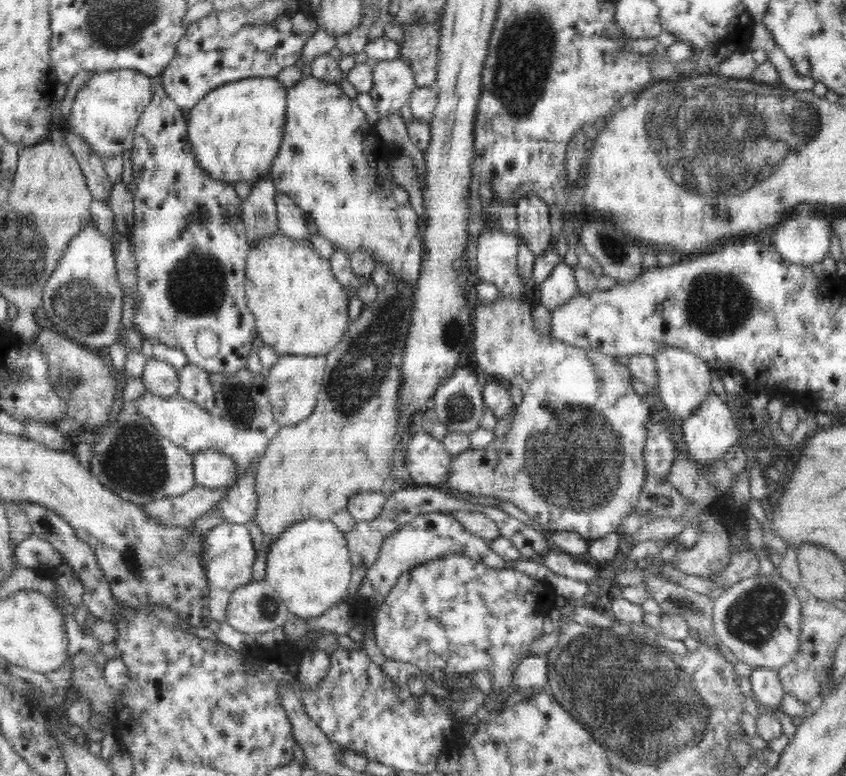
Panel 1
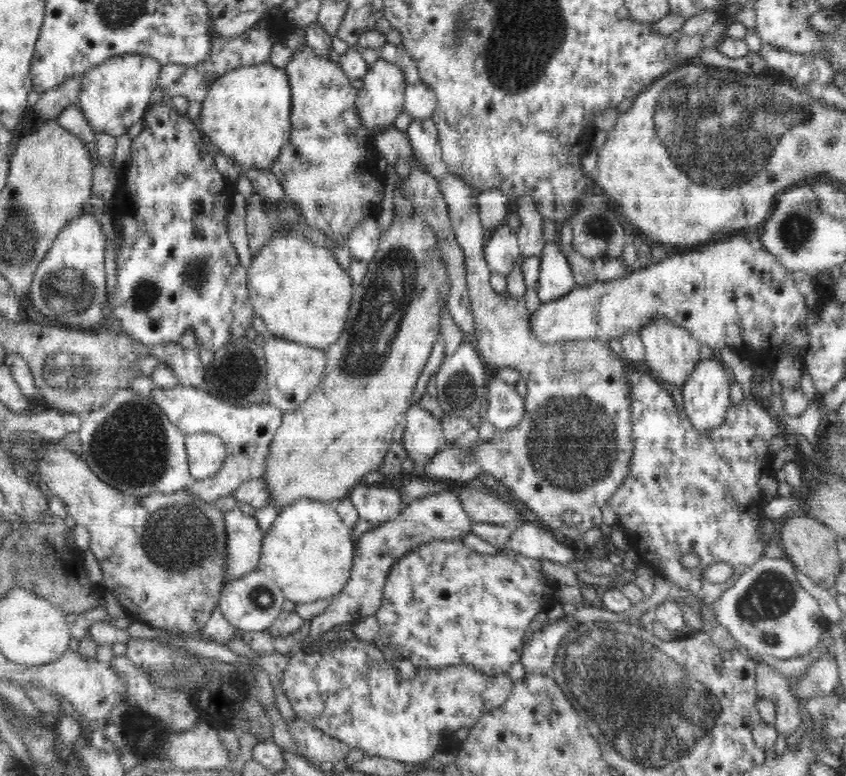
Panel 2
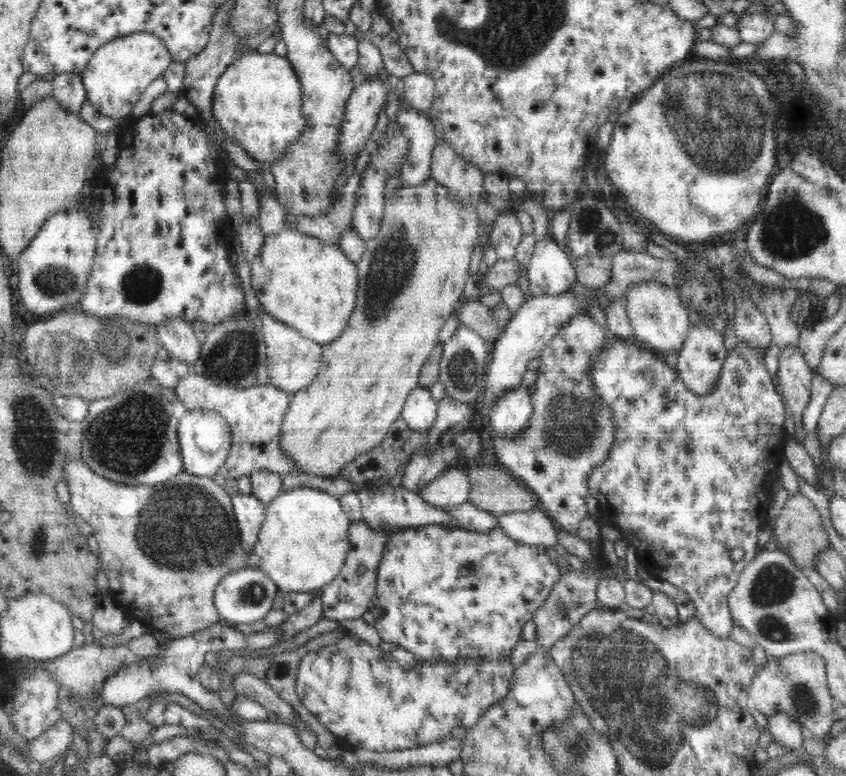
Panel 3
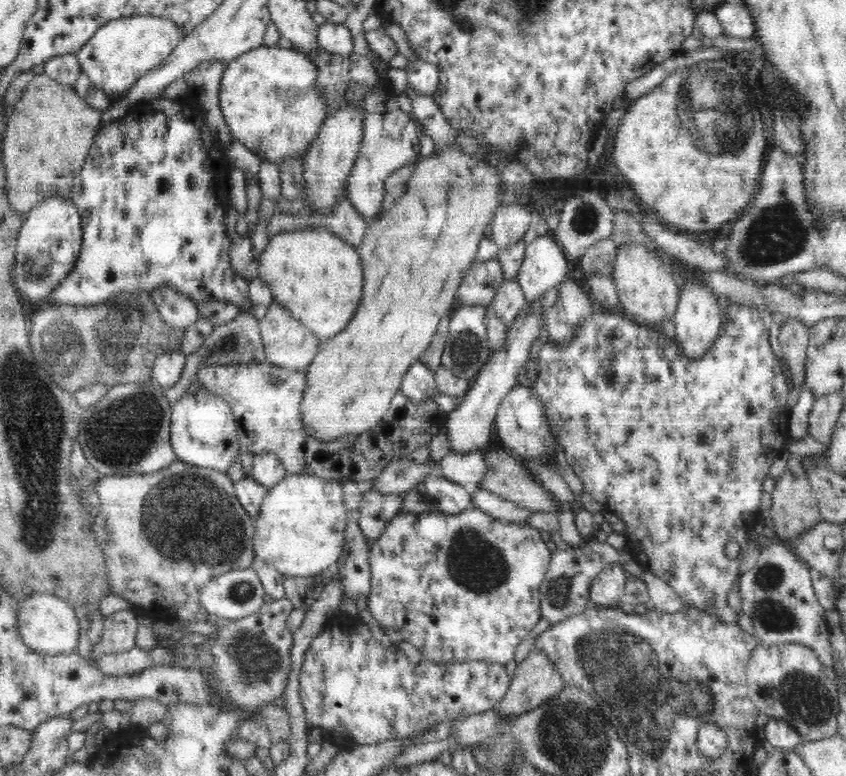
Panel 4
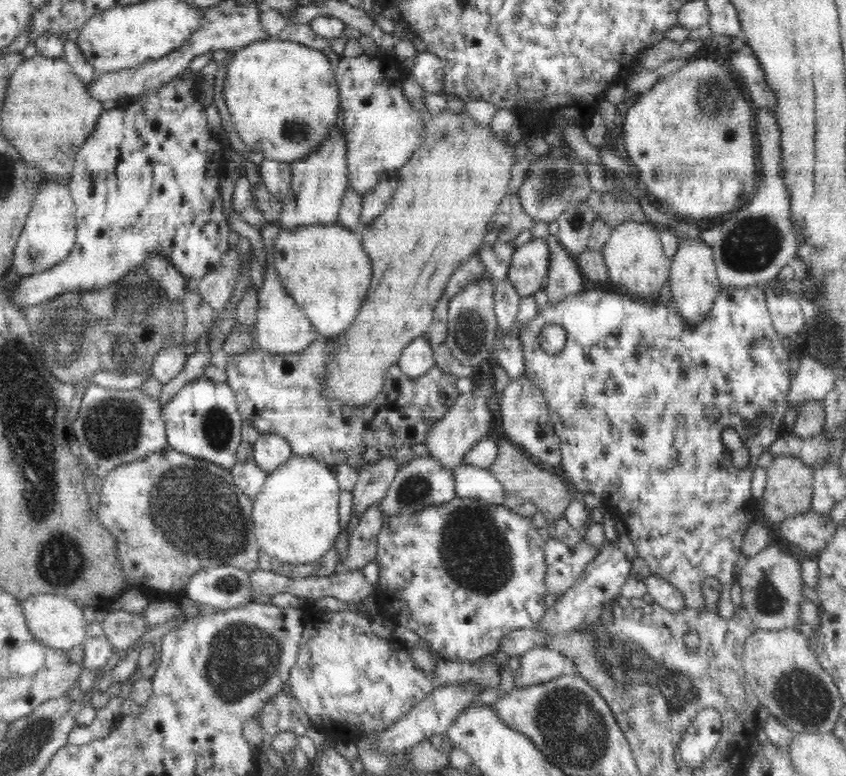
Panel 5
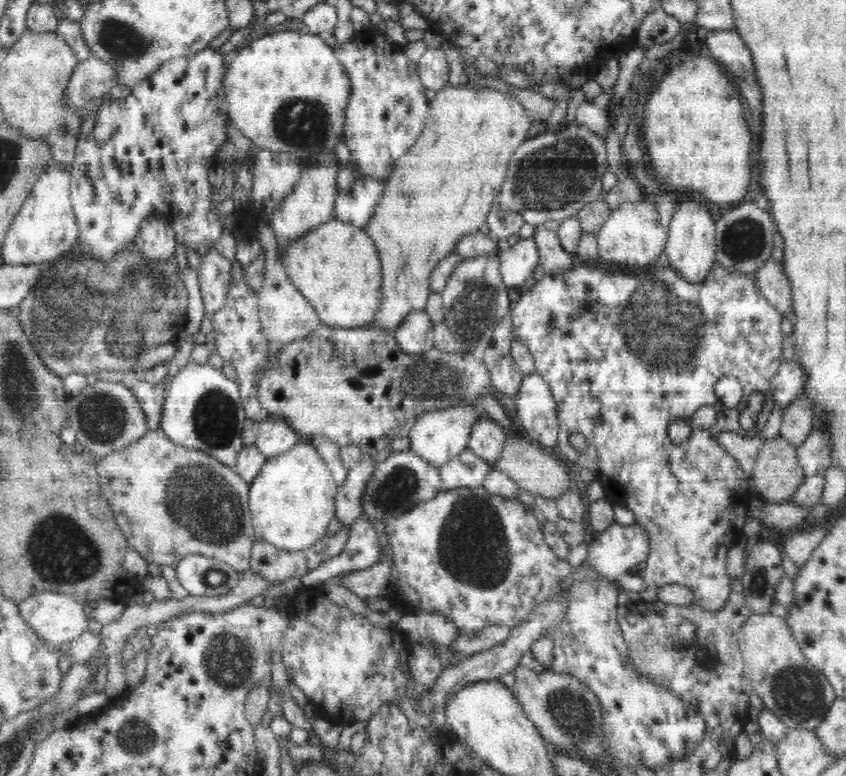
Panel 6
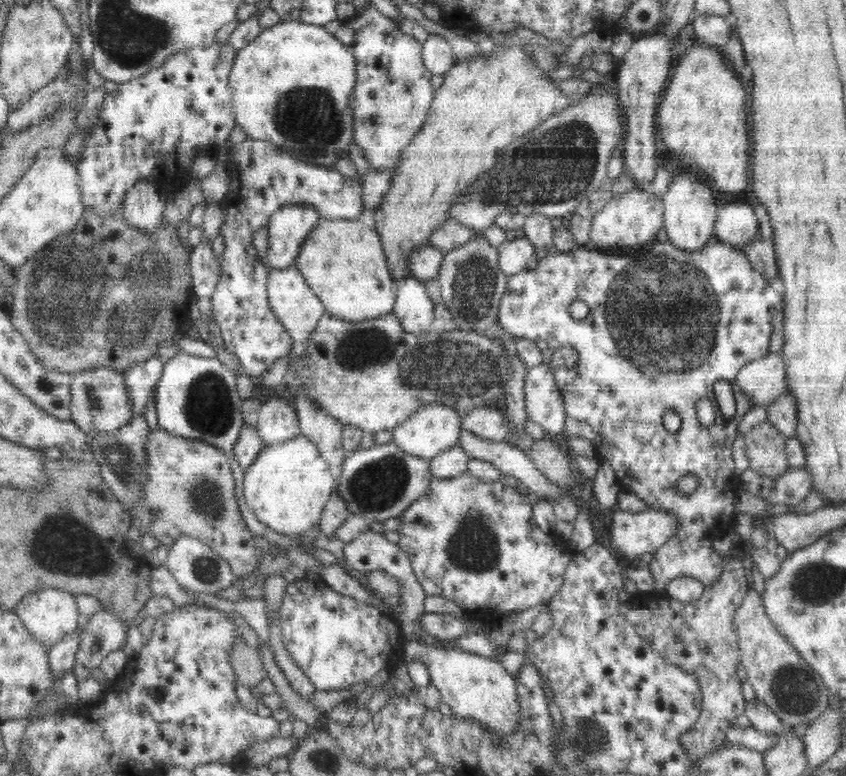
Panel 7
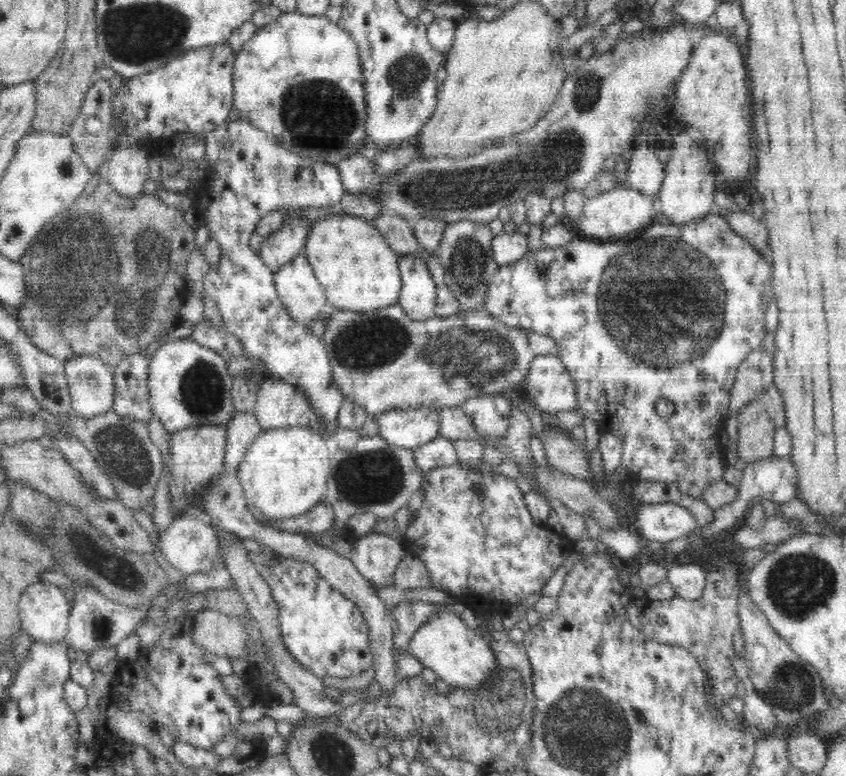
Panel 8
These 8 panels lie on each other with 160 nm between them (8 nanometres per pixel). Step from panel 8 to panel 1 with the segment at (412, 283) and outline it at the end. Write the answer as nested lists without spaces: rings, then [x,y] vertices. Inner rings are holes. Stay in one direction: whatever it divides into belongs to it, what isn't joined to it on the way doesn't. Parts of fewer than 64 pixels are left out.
[[[417,428],[405,447],[404,462],[411,484],[434,487],[444,485],[451,457],[443,441]]]

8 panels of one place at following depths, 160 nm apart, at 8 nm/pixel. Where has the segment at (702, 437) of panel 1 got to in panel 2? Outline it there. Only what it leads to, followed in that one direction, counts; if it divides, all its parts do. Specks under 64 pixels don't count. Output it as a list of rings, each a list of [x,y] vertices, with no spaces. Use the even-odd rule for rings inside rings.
[[[714,353],[712,358],[701,358],[688,378],[683,382],[682,396],[684,397],[684,409],[688,419],[692,421],[692,425],[711,435],[711,430],[724,422],[724,417],[728,407],[730,406],[730,385],[731,385],[731,371],[724,367],[718,359],[718,355]]]

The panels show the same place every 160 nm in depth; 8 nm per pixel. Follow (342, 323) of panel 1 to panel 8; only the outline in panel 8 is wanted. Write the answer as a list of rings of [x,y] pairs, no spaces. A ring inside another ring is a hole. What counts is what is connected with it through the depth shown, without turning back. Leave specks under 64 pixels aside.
[[[352,215],[318,219],[309,230],[303,251],[324,287],[327,302],[337,309],[366,312],[398,302],[402,288],[399,255],[369,219]]]

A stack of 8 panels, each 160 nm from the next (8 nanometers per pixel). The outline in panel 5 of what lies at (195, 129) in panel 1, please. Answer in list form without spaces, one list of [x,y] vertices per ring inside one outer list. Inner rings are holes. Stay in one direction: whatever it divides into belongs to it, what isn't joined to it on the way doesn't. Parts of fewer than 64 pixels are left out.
[[[268,38],[236,51],[227,68],[223,85],[226,105],[236,132],[252,152],[262,153],[264,159],[291,163],[321,149],[331,136],[341,106],[340,91],[330,59],[322,51],[288,38]]]

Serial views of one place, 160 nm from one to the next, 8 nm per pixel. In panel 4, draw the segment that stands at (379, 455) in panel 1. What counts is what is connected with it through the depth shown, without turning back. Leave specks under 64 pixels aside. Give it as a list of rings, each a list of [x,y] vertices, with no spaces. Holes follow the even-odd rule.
[[[448,146],[444,152],[434,151],[428,158],[418,159],[414,165],[414,172],[412,172],[412,176],[410,176],[410,180],[404,187],[401,196],[386,206],[384,213],[378,216],[378,220],[374,220],[368,225],[366,234],[362,238],[362,244],[360,248],[357,248],[359,256],[362,256],[361,263],[364,264],[364,284],[360,306],[358,306],[356,314],[342,331],[331,336],[330,339],[321,341],[312,364],[306,370],[307,388],[302,394],[303,399],[300,402],[300,411],[302,411],[304,431],[310,437],[316,437],[320,441],[331,441],[346,437],[346,434],[361,435],[362,432],[372,430],[382,420],[392,398],[400,392],[400,384],[410,364],[414,363],[432,342],[432,336],[434,336],[436,328],[438,328],[440,318],[446,312],[452,311],[451,306],[456,299],[457,288],[464,280],[472,262],[477,260],[478,248],[482,238],[485,236],[484,229],[492,222],[498,204],[500,204],[500,194],[504,192],[501,174],[497,172],[495,162],[488,158],[484,161],[485,163],[478,162],[477,159],[463,152],[459,146]]]

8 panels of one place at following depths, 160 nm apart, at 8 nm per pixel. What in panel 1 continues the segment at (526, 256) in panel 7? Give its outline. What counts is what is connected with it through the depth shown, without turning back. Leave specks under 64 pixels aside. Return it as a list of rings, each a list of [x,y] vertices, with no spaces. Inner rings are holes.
[[[563,260],[536,287],[534,295],[539,303],[543,304],[549,311],[553,311],[578,293],[579,288],[577,287],[573,268],[564,263]]]

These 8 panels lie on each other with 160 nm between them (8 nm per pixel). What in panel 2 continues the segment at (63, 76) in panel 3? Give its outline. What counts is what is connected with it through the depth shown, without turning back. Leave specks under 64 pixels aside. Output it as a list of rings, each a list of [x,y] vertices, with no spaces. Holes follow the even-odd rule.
[[[79,104],[66,106],[57,120],[62,128],[68,130],[73,136],[78,136],[87,145],[91,152],[92,164],[95,165],[100,160],[100,155],[96,153],[96,145],[94,145],[96,142],[95,131],[84,117]]]

